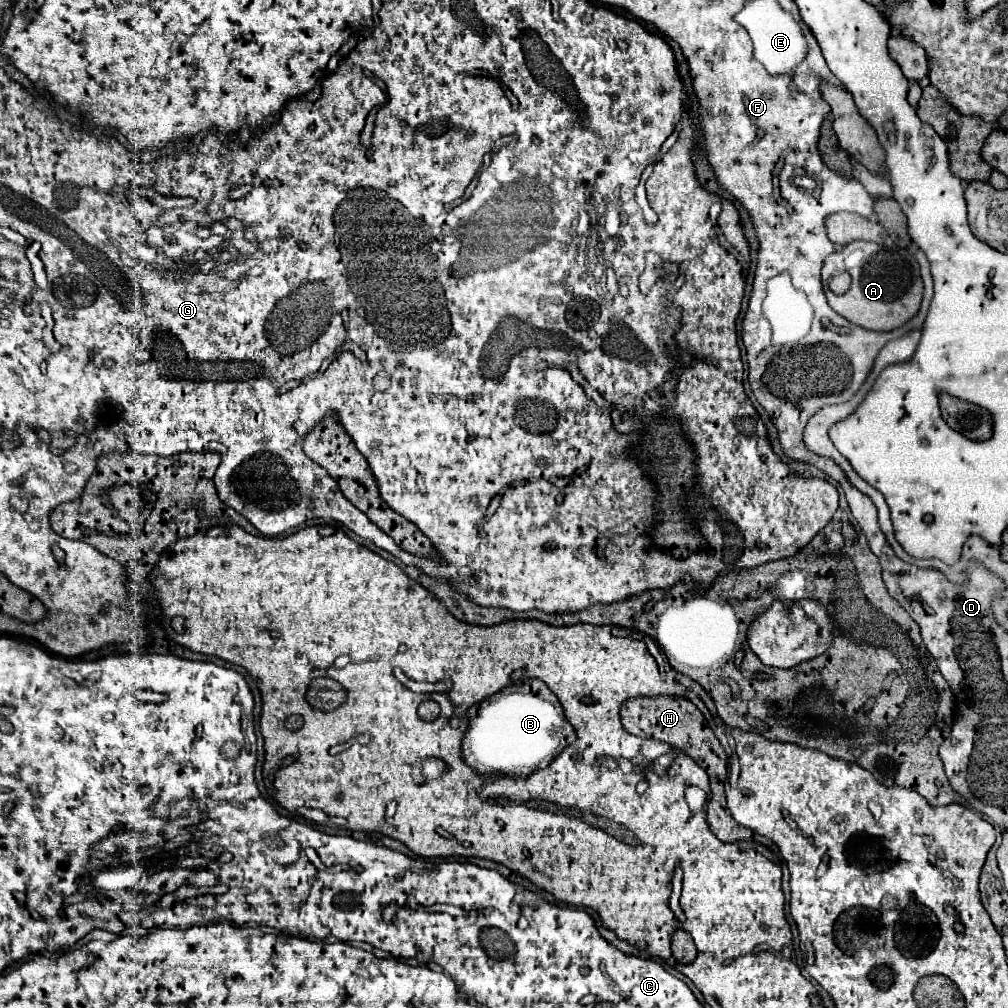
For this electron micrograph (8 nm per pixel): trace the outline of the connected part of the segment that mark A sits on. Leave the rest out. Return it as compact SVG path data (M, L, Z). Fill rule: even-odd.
M860 240L844 246L840 252L834 252L832 256L828 256L824 260L822 284L824 284L828 304L840 316L844 316L846 320L850 320L856 326L862 326L862 328L874 330L874 332L890 332L890 330L900 328L904 322L912 320L920 310L922 292L924 292L924 284L922 284L922 278L920 278L920 266L908 250L888 248L888 246L882 246L882 244L860 242ZM856 248L860 248L864 252L864 262L862 262L860 268L850 270L852 286L846 294L838 296L828 288L828 280L832 276L844 272L844 258L848 256L848 252L852 252Z

